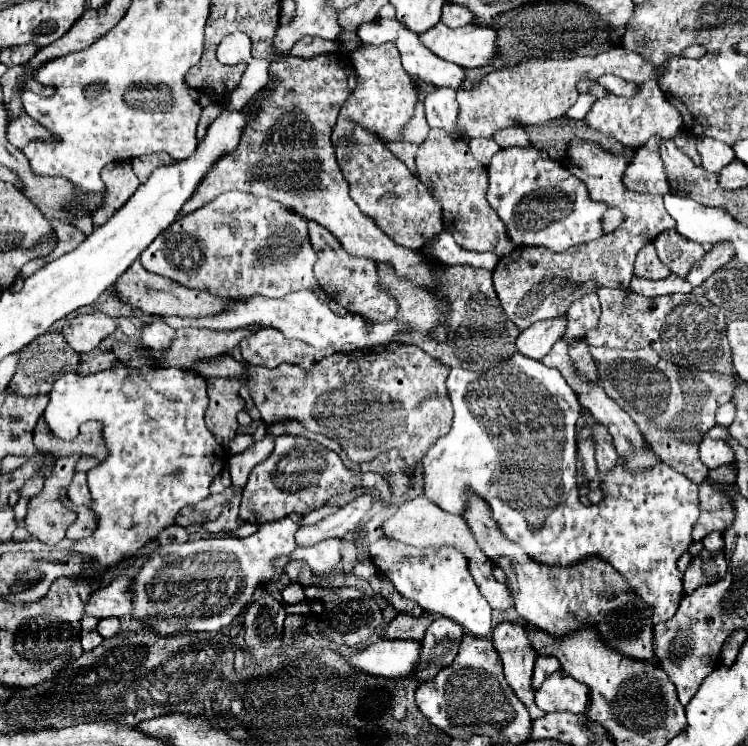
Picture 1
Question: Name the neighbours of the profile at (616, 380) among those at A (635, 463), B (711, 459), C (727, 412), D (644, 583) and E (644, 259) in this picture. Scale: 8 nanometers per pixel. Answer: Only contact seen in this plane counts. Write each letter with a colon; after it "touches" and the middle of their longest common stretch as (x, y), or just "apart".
A: touches (632, 419)
B: touches (698, 448)
C: touches (717, 409)
D: touches (678, 472)
E: apart

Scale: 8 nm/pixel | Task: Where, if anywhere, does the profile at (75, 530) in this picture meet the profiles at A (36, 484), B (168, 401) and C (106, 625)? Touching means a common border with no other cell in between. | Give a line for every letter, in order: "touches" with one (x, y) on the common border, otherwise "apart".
A: apart
B: touches (95, 527)
C: apart

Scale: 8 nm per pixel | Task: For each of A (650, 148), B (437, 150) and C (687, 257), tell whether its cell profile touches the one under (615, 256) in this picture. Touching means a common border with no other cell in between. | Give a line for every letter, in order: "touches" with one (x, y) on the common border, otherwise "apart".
A: touches (633, 191)
B: touches (508, 255)
C: touches (662, 232)

